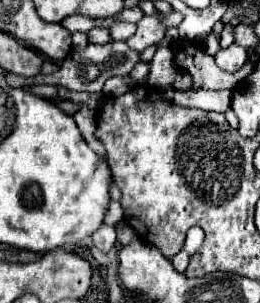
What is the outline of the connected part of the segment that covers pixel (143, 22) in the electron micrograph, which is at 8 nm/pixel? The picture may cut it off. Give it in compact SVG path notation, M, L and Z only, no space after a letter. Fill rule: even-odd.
M143 16L137 22L137 32L127 40L127 46L141 52L147 46L159 44L165 38L165 32L167 32L167 28L163 26L159 16Z

